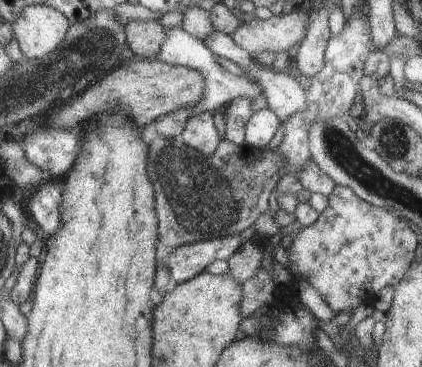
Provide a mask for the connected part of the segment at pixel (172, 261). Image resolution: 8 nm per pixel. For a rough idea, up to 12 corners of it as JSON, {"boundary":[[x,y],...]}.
{"boundary":[[254,231],[184,244],[162,259],[176,285],[229,261]]}

